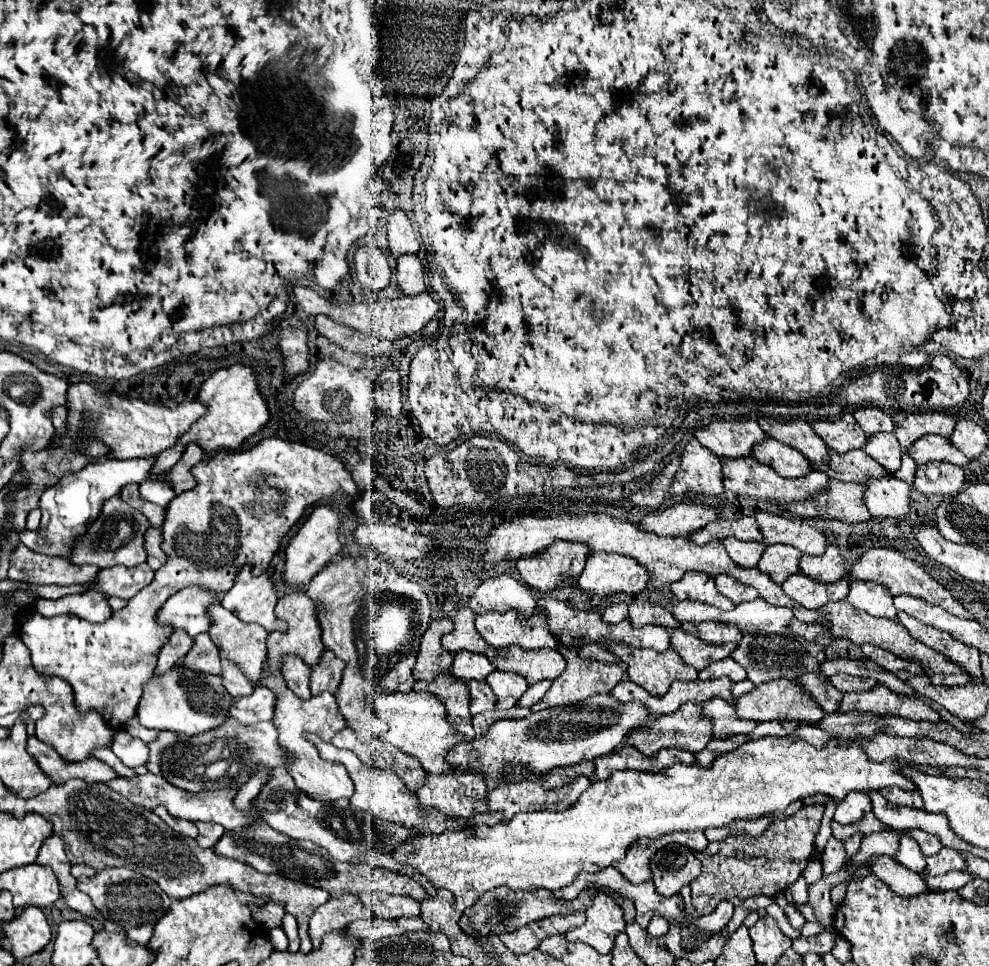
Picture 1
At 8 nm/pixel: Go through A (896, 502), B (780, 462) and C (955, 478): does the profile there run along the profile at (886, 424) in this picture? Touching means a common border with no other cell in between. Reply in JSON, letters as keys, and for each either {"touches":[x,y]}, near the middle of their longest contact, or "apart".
{"A":"apart","B":"apart","C":"apart"}

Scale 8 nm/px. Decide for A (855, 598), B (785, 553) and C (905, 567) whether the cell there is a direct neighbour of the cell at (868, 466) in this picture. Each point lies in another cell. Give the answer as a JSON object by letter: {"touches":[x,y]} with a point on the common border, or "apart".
{"A":"apart","B":"apart","C":"apart"}

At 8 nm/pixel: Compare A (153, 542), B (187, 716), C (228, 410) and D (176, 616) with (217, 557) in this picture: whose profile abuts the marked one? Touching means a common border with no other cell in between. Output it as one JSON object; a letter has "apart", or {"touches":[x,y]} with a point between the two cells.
{"A":{"touches":[162,549]},"B":{"touches":[142,693]},"C":{"touches":[222,451]},"D":{"touches":[174,593]}}

